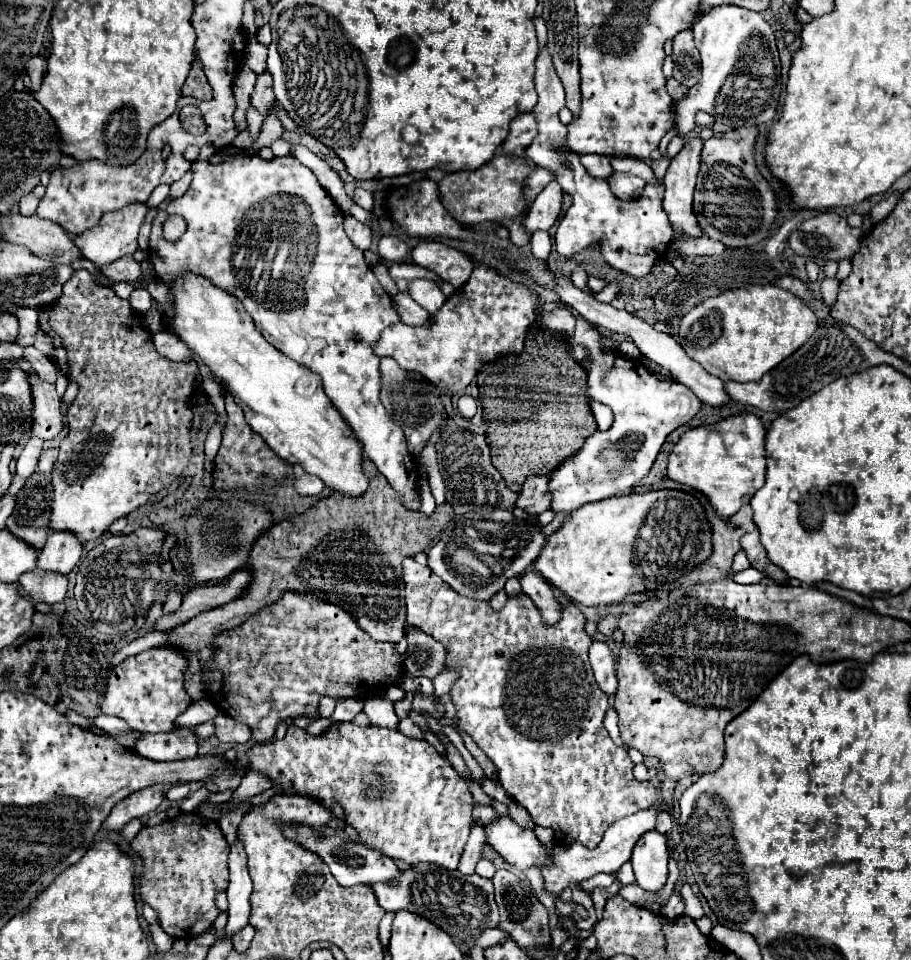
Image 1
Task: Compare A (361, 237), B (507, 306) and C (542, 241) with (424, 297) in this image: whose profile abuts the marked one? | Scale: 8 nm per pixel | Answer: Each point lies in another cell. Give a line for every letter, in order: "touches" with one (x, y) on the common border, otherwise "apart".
A: apart
B: touches (440, 309)
C: apart

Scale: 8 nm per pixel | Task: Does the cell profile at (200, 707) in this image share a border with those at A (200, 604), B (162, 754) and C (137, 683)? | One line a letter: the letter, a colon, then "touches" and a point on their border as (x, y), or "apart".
A: apart
B: touches (183, 726)
C: touches (186, 709)

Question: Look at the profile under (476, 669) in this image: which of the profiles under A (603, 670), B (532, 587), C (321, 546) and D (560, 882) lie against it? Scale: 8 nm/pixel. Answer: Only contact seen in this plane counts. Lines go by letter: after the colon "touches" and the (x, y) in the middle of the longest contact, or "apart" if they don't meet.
A: touches (593, 671)
B: touches (540, 610)
C: touches (403, 587)
D: touches (604, 832)

